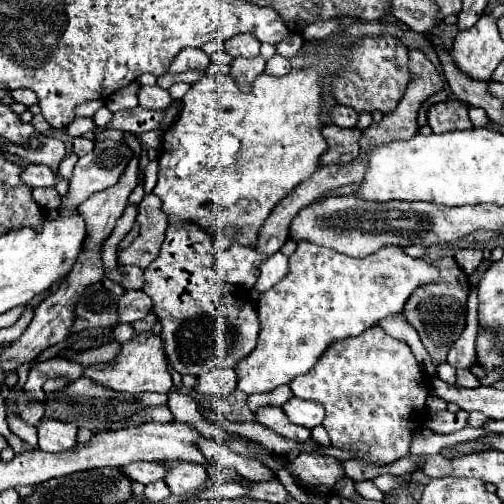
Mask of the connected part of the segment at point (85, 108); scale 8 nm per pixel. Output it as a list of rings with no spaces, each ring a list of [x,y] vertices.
[[[90,101],[90,103],[82,103],[78,109],[76,109],[76,115],[78,117],[94,117],[94,113],[104,107],[104,101]]]

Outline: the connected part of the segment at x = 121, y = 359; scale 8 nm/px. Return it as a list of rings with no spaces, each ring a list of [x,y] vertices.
[[[138,333],[132,341],[124,343],[120,355],[116,357],[114,367],[106,367],[102,363],[88,365],[84,375],[114,391],[124,391],[124,393],[132,393],[132,395],[142,393],[142,391],[168,393],[172,387],[172,379],[170,379],[170,373],[166,367],[166,355],[162,351],[162,339],[160,339],[160,335],[152,335],[152,333]]]

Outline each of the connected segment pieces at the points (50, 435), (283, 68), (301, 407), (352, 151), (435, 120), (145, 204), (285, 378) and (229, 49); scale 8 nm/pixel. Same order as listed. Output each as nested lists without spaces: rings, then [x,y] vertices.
[[[44,417],[36,429],[38,429],[38,445],[42,451],[60,453],[60,451],[76,445],[78,427],[74,423]]]
[[[276,53],[272,59],[268,59],[266,69],[268,69],[270,75],[286,75],[292,67],[290,67],[290,61],[288,61],[286,57],[280,57],[280,55]]]
[[[292,397],[282,409],[292,423],[308,429],[314,429],[324,421],[324,407],[316,401],[304,401],[304,399]]]
[[[324,125],[322,135],[328,143],[328,151],[324,157],[320,157],[320,165],[332,165],[332,163],[350,163],[352,157],[358,157],[358,139],[360,129],[344,129],[336,125]]]
[[[448,99],[448,101],[432,105],[428,109],[428,125],[432,127],[434,133],[464,131],[474,127],[468,117],[468,105],[456,99]]]
[[[154,193],[144,195],[144,199],[138,205],[140,235],[130,247],[118,253],[118,263],[138,265],[146,269],[158,257],[168,227],[168,215],[160,207],[162,201]]]
[[[300,241],[298,249],[290,255],[290,273],[272,289],[262,293],[258,299],[260,317],[258,345],[248,357],[244,357],[236,365],[238,389],[244,391],[246,395],[268,393],[278,385],[290,383],[298,375],[306,375],[334,341],[356,337],[364,333],[368,327],[374,327],[380,319],[400,313],[408,297],[414,293],[414,289],[436,281],[436,277],[438,269],[434,263],[406,255],[404,249],[398,245],[384,245],[382,249],[368,257],[352,259],[334,249],[312,245],[310,241]]]
[[[236,35],[224,43],[224,49],[232,57],[256,57],[260,53],[260,41],[252,35]]]

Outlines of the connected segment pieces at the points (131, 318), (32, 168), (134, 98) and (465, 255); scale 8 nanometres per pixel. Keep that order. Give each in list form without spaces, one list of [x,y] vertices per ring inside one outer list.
[[[126,291],[120,299],[120,323],[134,323],[144,319],[152,309],[152,299],[144,291]]]
[[[24,165],[20,179],[28,187],[54,187],[56,185],[56,175],[52,173],[50,167],[46,165]]]
[[[134,81],[124,89],[116,91],[110,99],[106,99],[106,107],[113,113],[122,109],[132,109],[138,105],[138,89],[140,85]]]
[[[460,249],[460,251],[454,255],[454,259],[456,259],[456,263],[458,263],[466,273],[470,273],[470,271],[474,271],[474,269],[478,267],[478,263],[480,263],[484,257],[482,257],[482,251],[480,251],[480,249]]]

